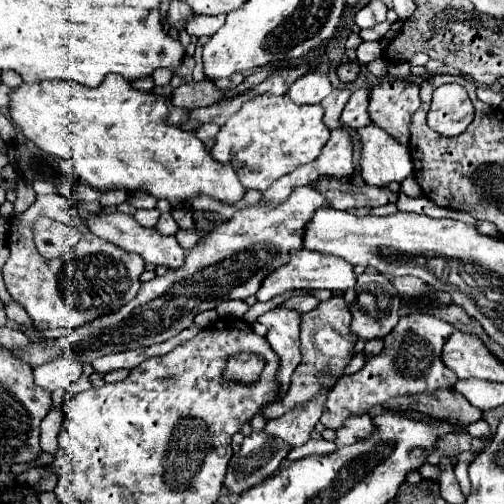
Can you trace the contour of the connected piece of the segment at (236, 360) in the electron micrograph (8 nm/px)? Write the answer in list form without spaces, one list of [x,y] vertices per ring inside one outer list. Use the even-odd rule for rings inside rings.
[[[236,353],[234,357],[226,359],[224,377],[228,381],[234,381],[234,383],[252,385],[260,377],[264,363],[266,361],[262,357],[258,357],[256,353]]]

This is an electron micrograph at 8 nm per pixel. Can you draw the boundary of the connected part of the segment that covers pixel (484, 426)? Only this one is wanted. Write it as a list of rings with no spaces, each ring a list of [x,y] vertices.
[[[480,419],[480,421],[476,421],[476,423],[470,423],[470,425],[466,427],[466,431],[468,431],[470,435],[474,435],[474,437],[490,437],[490,427],[488,427],[488,423],[486,423],[484,419]]]

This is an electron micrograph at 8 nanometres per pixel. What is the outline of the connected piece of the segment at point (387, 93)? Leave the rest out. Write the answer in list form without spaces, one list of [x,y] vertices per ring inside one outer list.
[[[380,81],[370,91],[368,113],[374,125],[392,135],[398,143],[410,141],[410,117],[418,111],[418,85],[408,81]]]

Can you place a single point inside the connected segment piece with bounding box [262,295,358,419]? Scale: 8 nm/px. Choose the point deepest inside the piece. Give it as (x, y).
(328, 344)

